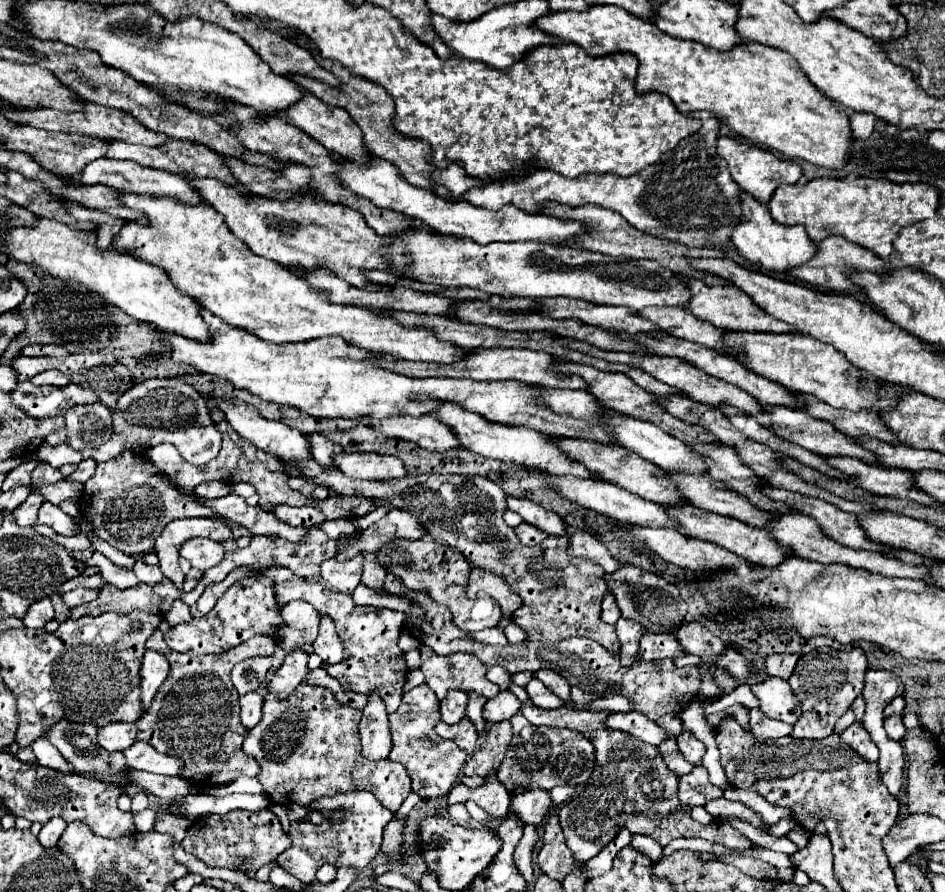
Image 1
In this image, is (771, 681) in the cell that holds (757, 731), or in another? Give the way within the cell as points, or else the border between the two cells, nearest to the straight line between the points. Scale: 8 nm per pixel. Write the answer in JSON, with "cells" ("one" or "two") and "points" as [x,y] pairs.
{"cells":"two","points":[[759,708],[766,716],[768,716],[768,718],[773,718],[774,720],[782,721],[786,724],[793,725]]}

